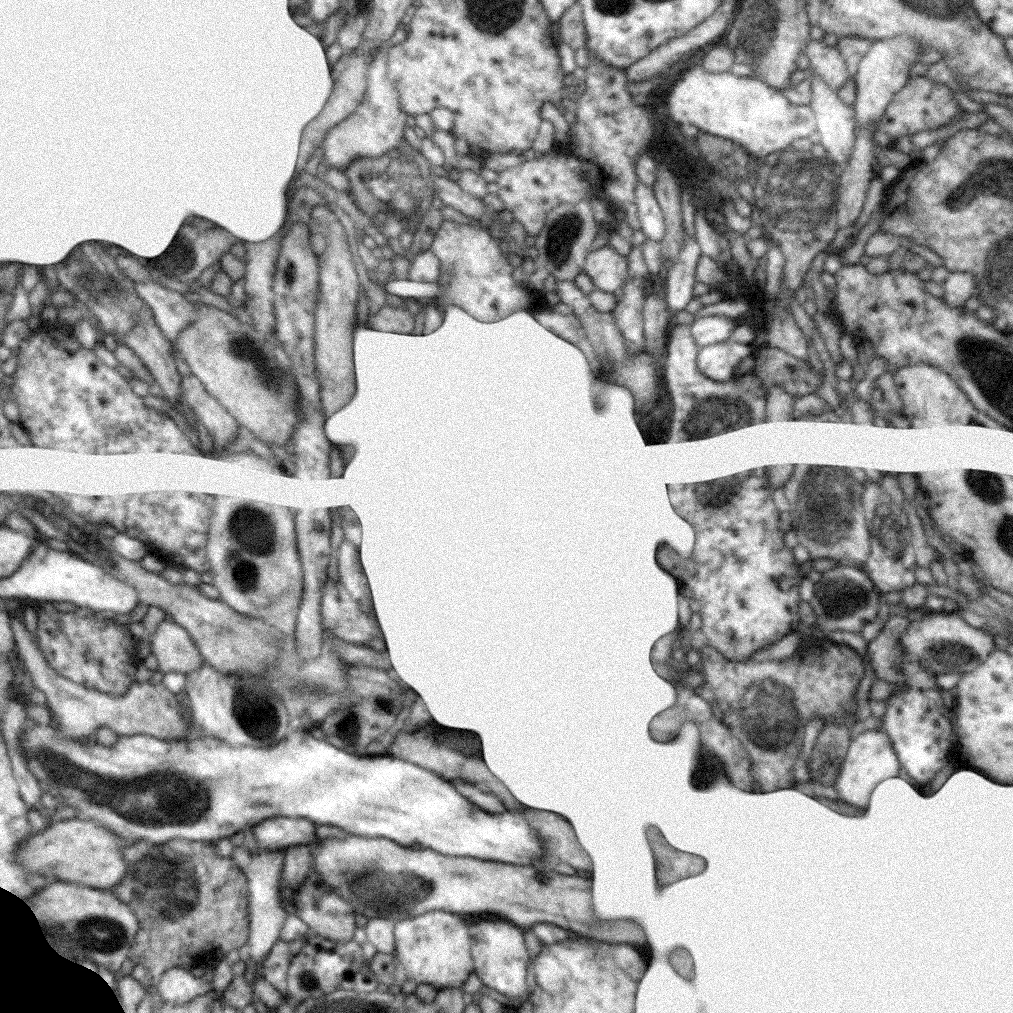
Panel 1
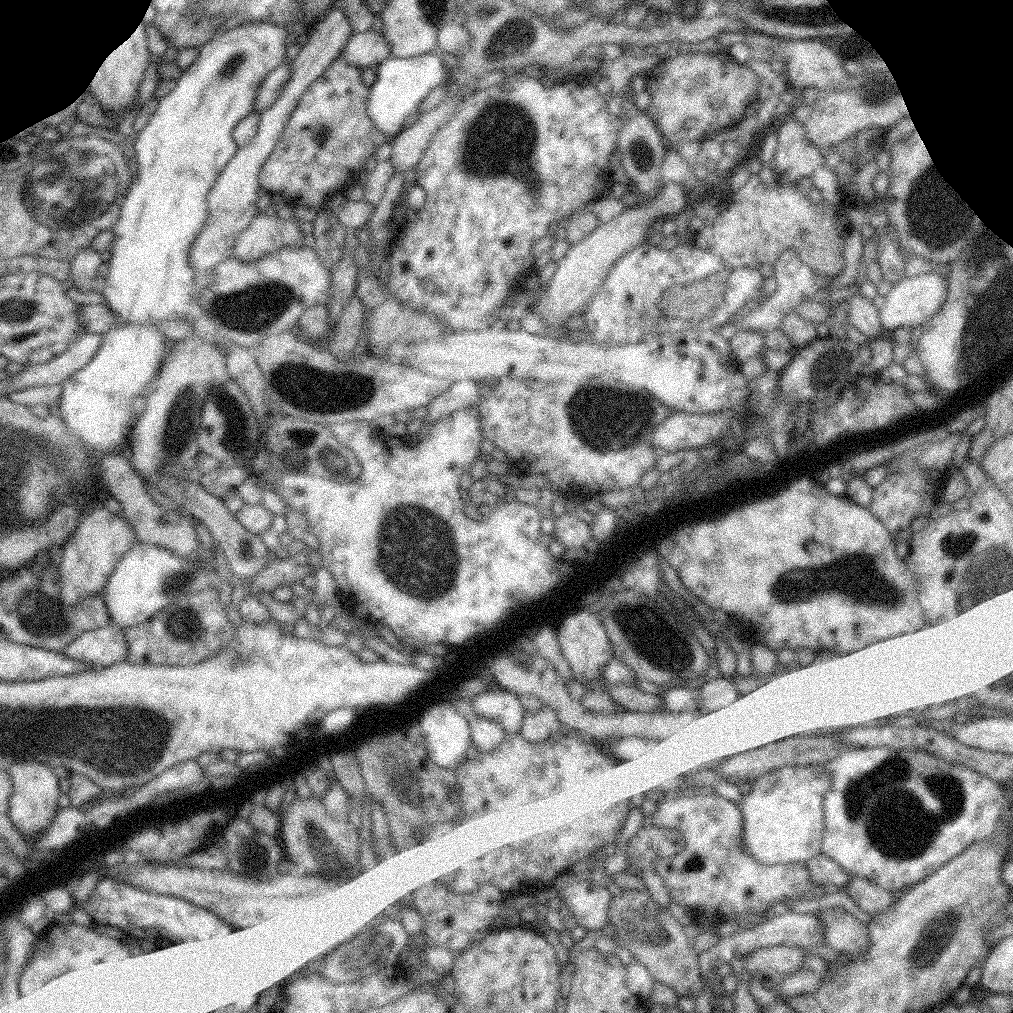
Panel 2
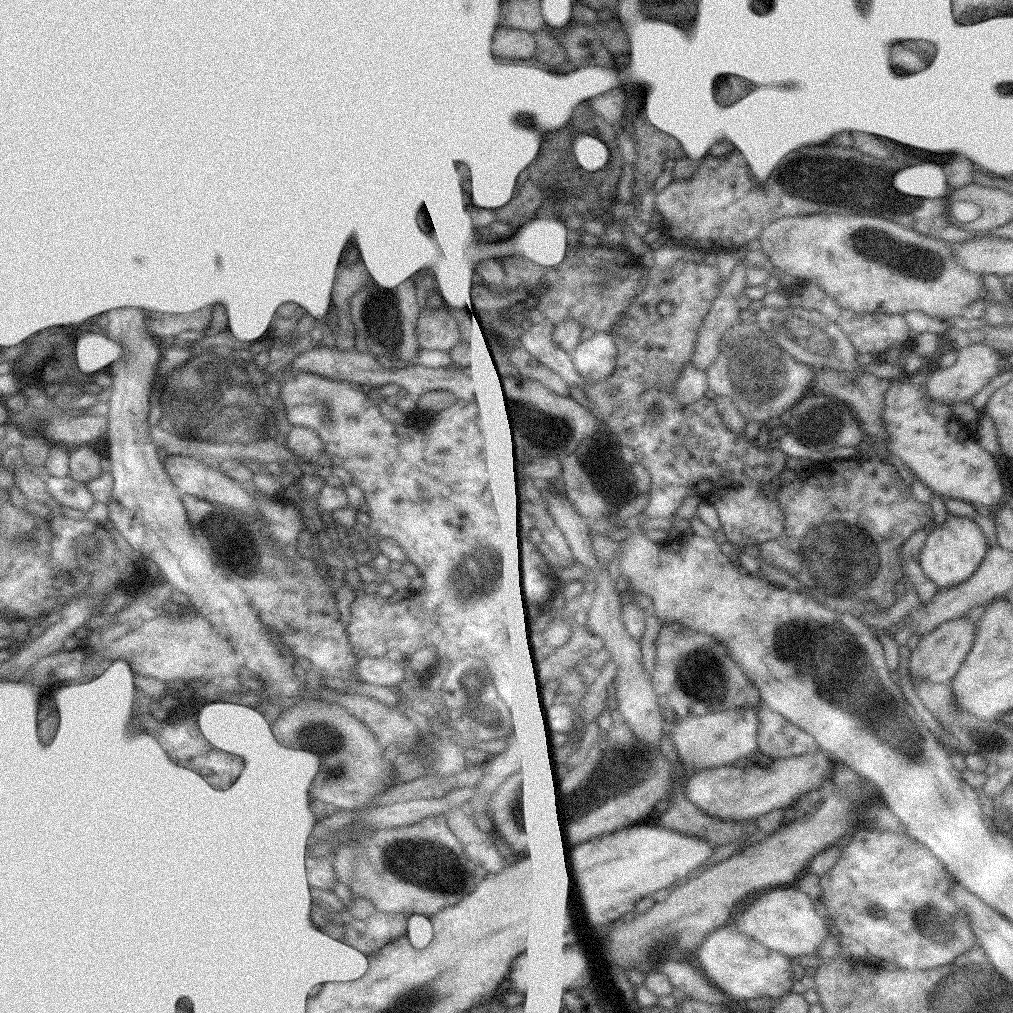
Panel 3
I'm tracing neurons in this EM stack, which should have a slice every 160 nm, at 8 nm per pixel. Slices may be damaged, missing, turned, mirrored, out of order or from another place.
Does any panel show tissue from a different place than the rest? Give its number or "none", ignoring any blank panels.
none

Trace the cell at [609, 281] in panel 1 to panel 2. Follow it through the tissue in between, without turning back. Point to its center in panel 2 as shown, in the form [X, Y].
[583, 639]

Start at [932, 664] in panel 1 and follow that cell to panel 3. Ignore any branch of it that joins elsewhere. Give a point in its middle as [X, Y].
[975, 365]

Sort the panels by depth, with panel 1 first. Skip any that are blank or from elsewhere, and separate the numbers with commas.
1, 3, 2

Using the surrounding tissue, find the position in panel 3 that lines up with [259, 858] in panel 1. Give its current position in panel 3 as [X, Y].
[581, 991]

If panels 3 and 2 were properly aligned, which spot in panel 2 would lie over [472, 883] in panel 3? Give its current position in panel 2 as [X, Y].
[194, 314]

